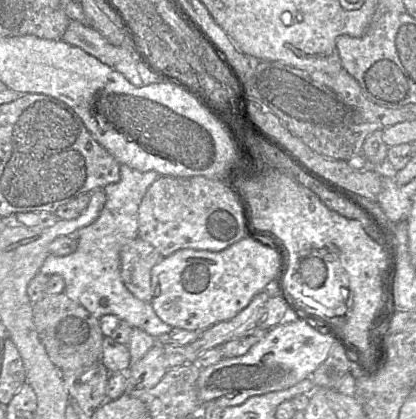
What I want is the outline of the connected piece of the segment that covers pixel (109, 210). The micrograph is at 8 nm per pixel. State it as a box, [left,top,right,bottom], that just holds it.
[39,165,172,339]

